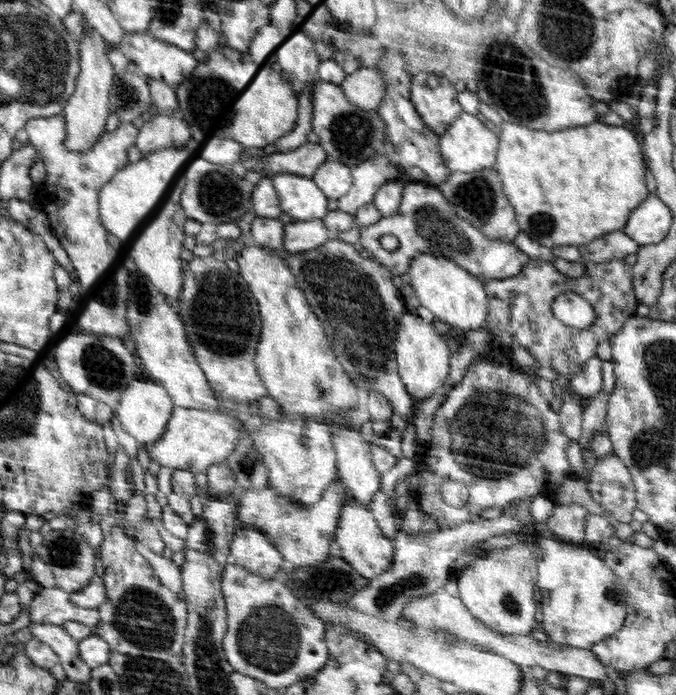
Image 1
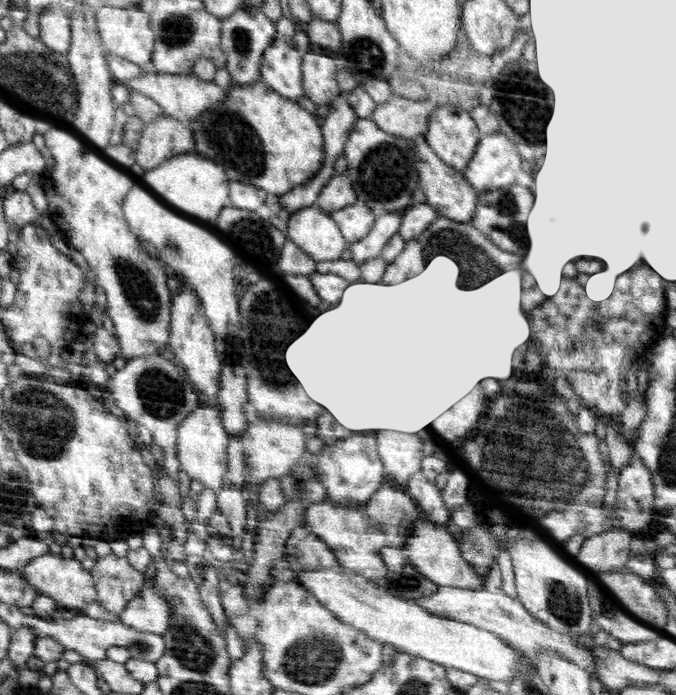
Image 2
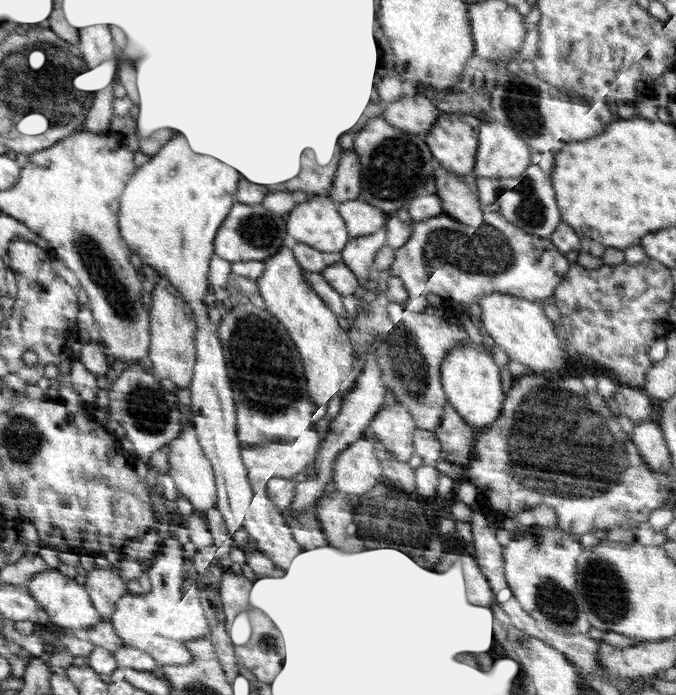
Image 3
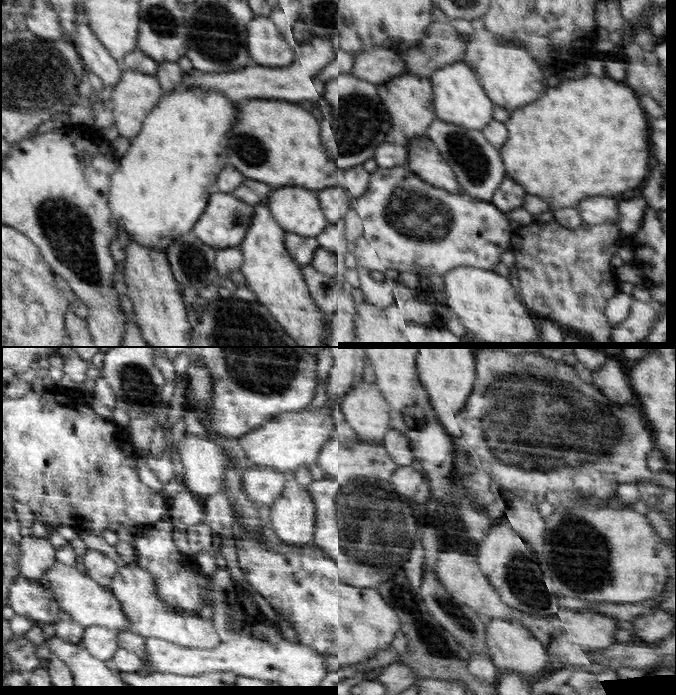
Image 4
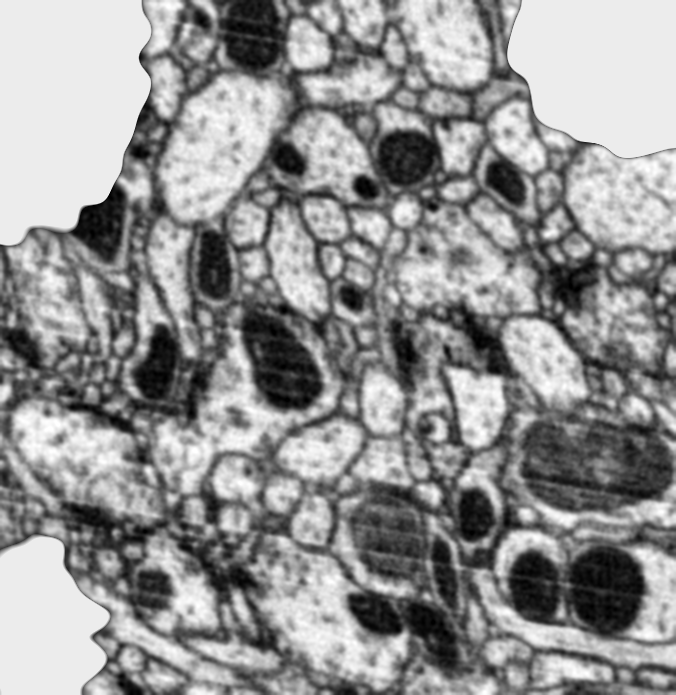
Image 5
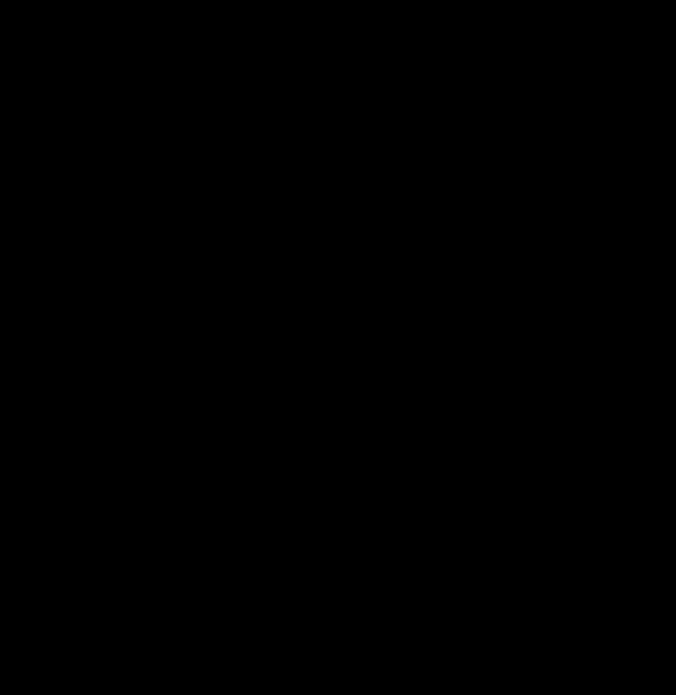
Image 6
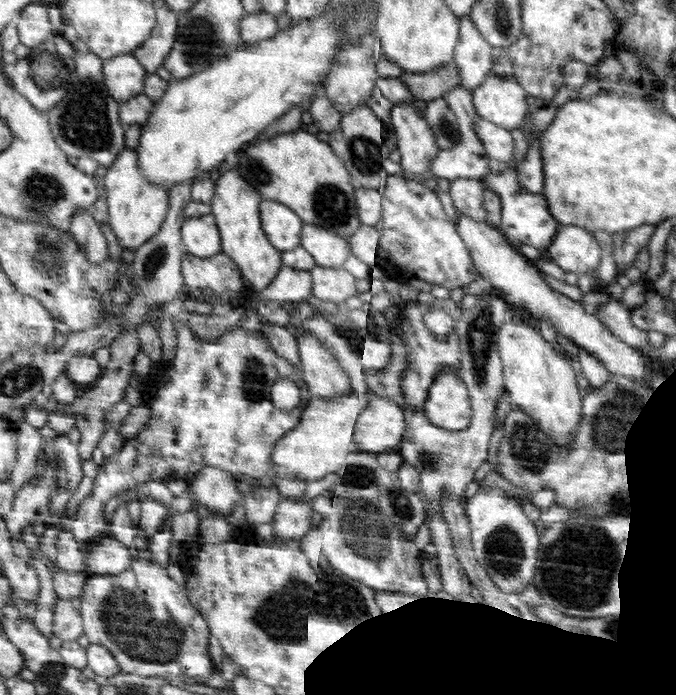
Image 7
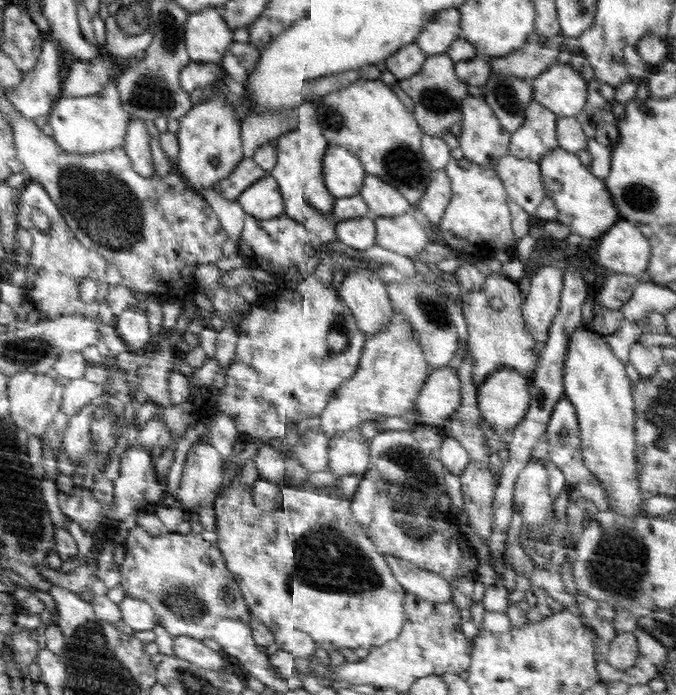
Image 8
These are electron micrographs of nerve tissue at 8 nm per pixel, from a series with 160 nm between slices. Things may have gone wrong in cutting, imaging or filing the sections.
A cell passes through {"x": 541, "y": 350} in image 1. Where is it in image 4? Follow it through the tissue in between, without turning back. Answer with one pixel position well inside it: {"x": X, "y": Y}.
{"x": 566, "y": 275}

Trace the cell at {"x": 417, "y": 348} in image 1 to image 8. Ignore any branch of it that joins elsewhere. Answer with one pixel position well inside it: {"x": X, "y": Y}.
{"x": 504, "y": 401}

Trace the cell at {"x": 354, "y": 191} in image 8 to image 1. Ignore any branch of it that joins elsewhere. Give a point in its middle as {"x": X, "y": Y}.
{"x": 302, "y": 199}

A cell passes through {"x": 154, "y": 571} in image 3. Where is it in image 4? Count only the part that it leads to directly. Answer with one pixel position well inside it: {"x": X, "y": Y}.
{"x": 136, "y": 589}

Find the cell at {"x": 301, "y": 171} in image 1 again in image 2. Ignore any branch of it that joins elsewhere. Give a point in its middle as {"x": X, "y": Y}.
{"x": 339, "y": 194}

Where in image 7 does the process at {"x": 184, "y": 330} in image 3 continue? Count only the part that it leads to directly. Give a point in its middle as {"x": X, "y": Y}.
{"x": 136, "y": 208}

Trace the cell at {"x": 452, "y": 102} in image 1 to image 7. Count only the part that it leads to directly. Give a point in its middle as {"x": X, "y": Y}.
{"x": 419, "y": 150}

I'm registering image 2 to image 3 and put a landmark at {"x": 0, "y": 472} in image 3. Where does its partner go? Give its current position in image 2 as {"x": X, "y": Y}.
{"x": 12, "y": 456}

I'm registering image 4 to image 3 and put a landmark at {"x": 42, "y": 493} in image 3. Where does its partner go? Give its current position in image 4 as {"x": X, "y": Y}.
{"x": 36, "y": 483}

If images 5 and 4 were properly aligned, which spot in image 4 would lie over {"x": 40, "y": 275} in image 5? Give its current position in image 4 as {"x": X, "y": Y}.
{"x": 16, "y": 282}

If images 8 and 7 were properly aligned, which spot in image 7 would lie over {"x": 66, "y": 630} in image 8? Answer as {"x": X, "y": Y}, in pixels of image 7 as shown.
{"x": 34, "y": 677}

